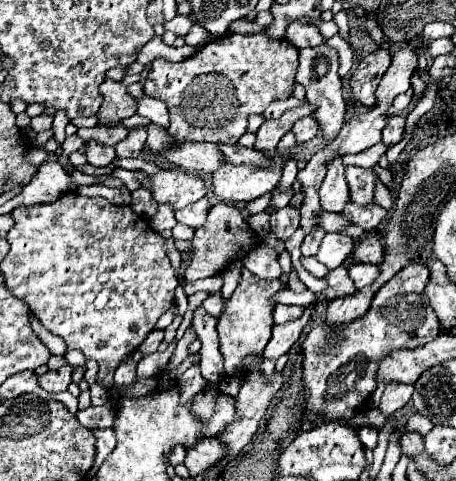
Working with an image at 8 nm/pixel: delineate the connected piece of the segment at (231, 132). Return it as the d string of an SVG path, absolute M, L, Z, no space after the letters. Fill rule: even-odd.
M225 34L213 42L201 46L193 56L181 62L169 62L167 58L155 58L151 72L145 80L145 94L159 98L167 104L171 114L171 124L167 128L173 142L217 142L217 144L237 144L237 140L247 132L247 118L251 114L263 114L271 102L277 98L285 100L293 92L297 72L297 48L281 38L271 40L263 34L239 36Z

